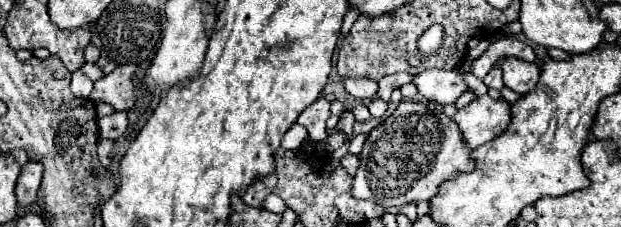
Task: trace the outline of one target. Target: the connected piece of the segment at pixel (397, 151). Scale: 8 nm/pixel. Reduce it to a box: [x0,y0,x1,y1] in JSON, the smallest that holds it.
[353,100,477,208]

